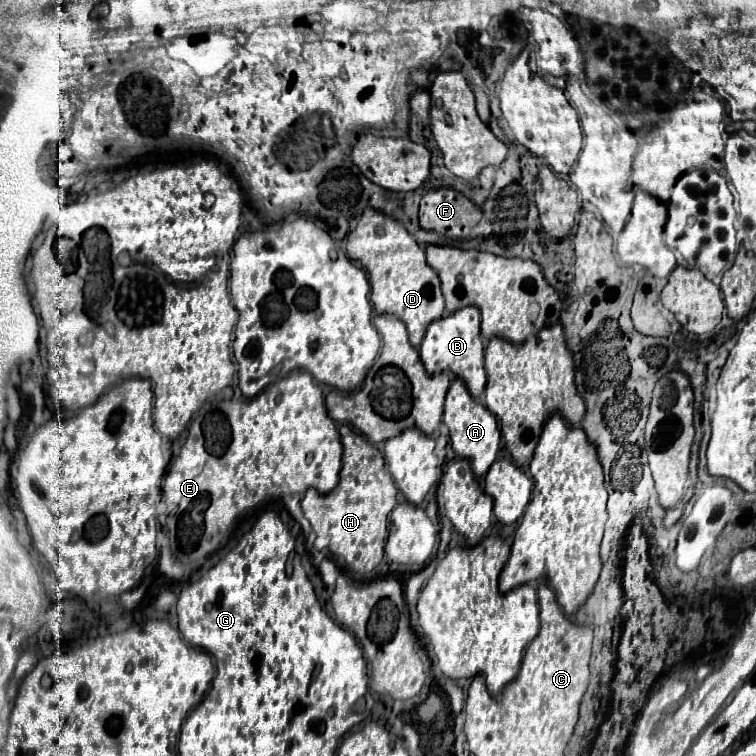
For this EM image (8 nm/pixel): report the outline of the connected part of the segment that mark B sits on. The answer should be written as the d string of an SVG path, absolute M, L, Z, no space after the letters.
M465 307L449 317L443 317L439 321L433 321L433 325L429 325L425 339L421 343L421 361L425 365L425 371L429 375L437 375L437 373L445 373L451 371L455 373L455 377L463 379L471 397L479 397L485 389L487 383L487 375L485 375L485 347L481 341L481 313L477 307Z

